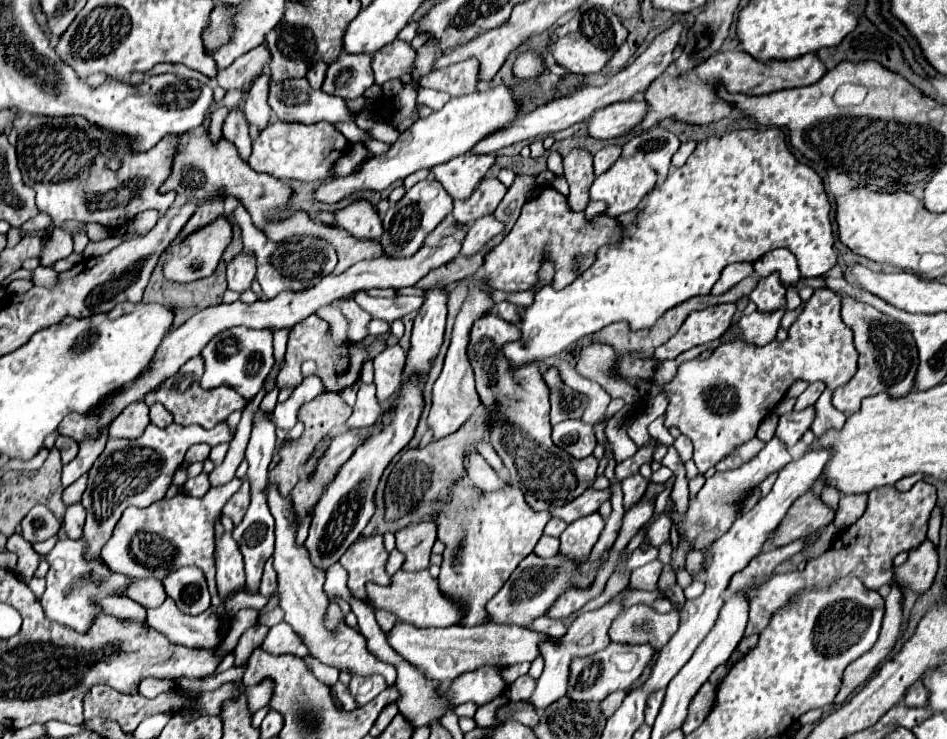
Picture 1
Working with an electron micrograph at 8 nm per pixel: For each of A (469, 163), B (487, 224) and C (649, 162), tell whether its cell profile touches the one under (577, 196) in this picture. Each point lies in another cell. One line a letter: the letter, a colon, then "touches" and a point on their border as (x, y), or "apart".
A: apart
B: apart
C: touches (590, 188)

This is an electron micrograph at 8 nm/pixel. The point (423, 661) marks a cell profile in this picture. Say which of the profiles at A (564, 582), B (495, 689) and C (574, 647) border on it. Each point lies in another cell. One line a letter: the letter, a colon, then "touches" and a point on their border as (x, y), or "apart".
A: touches (508, 624)
B: touches (474, 670)
C: touches (541, 643)

